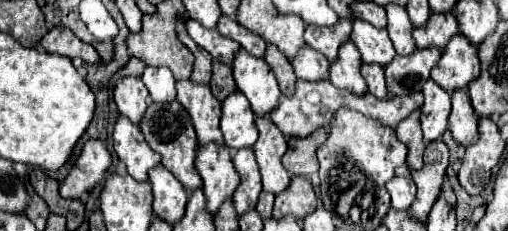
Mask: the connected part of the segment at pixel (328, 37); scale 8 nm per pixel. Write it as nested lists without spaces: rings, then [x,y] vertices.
[[[338,19],[336,25],[332,27],[318,27],[318,25],[306,25],[304,31],[304,41],[324,53],[328,61],[334,61],[338,55],[340,43],[350,39],[352,31],[352,19]]]

